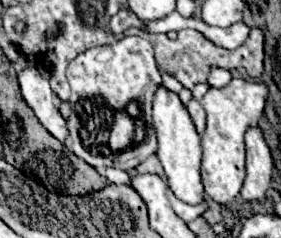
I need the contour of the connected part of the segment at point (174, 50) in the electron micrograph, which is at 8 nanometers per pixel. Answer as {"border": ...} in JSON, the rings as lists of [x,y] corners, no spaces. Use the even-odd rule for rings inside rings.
{"border":[[[128,28],[124,34],[126,36],[140,36],[144,40],[148,40],[154,48],[156,54],[156,62],[162,70],[166,70],[168,74],[174,74],[184,88],[194,88],[198,82],[206,82],[208,74],[212,68],[224,68],[224,70],[234,70],[234,68],[244,68],[248,72],[248,76],[258,78],[262,76],[262,62],[264,62],[264,32],[260,28],[252,28],[248,40],[238,46],[236,50],[226,50],[222,46],[216,46],[212,40],[208,40],[202,32],[198,30],[180,30],[176,40],[168,40],[166,34],[150,34],[146,30],[140,28]]]}

